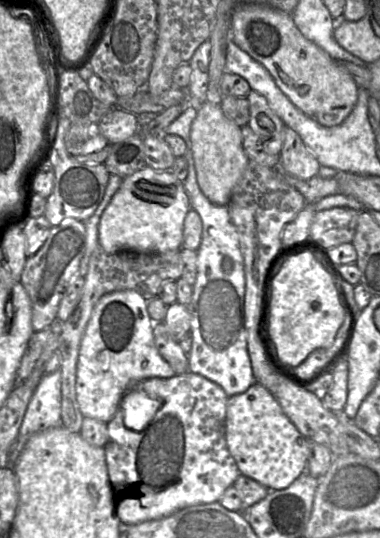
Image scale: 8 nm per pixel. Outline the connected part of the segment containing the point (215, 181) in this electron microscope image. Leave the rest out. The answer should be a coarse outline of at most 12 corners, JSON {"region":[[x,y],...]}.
{"region":[[218,101],[197,109],[189,149],[200,190],[227,206],[249,159]]}

